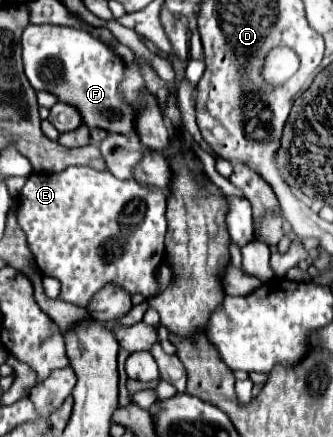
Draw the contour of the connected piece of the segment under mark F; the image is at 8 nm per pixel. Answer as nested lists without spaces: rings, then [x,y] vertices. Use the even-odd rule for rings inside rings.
[[[28,25],[22,35],[22,59],[30,85],[36,91],[48,91],[58,101],[78,109],[82,121],[90,129],[104,129],[108,133],[128,135],[136,131],[136,119],[144,101],[126,101],[120,83],[126,75],[124,61],[96,37],[68,27],[56,25]]]

